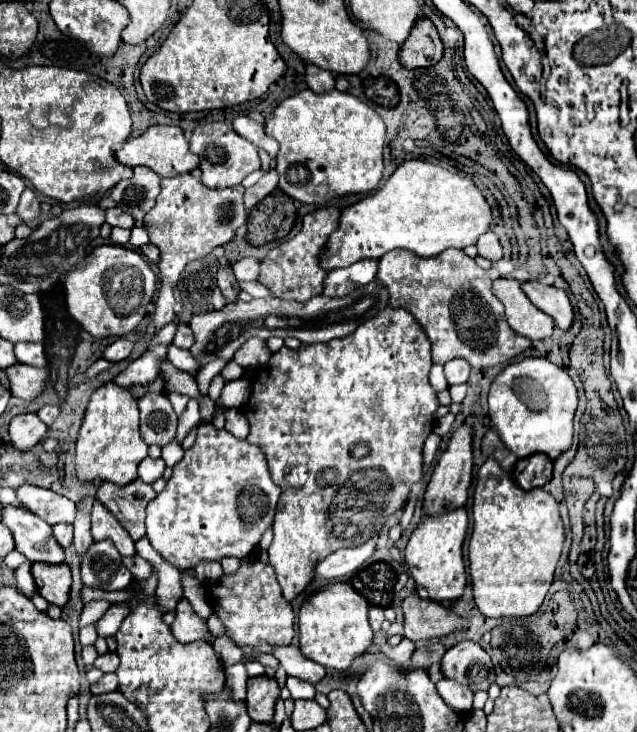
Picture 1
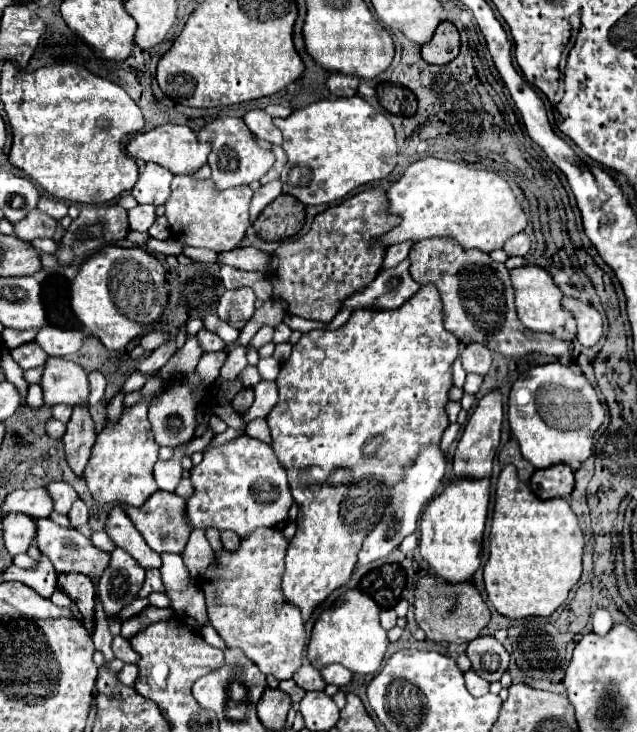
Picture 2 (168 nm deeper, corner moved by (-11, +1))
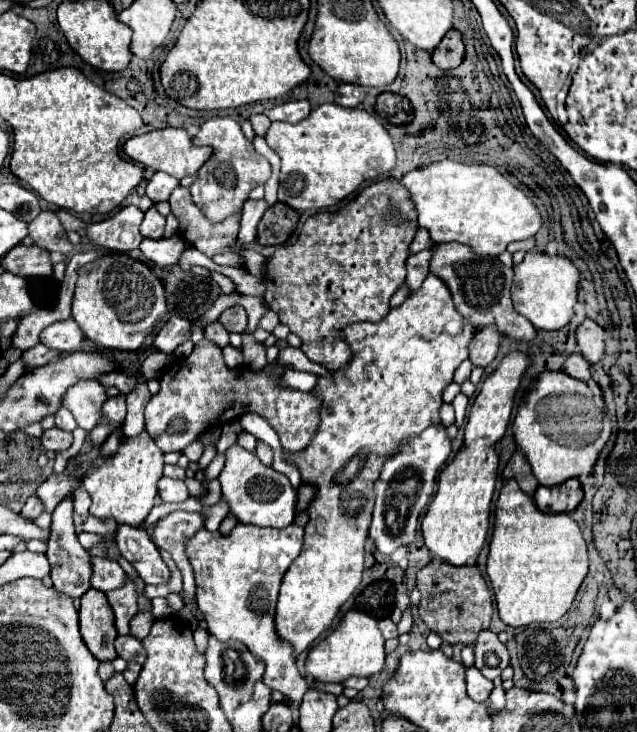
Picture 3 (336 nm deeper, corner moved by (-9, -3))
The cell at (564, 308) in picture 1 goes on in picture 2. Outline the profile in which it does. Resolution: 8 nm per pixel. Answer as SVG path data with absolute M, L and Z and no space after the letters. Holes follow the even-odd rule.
M569 296L561 300L561 306L575 316L577 340L587 348L595 346L605 330L605 320L599 314L599 310L587 302L581 302L579 298L569 298Z

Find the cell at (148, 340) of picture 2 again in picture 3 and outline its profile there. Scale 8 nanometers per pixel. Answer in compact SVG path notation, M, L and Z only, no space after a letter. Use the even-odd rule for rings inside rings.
M171 316L169 322L161 328L161 332L155 336L155 346L161 352L173 354L173 350L185 340L189 340L189 320Z

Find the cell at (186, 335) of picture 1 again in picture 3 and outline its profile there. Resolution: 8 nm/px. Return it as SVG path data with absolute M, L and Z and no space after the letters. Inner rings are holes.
M219 320L205 326L205 338L209 338L211 342L217 342L217 346L221 346L221 348L229 344L229 332L221 326Z

